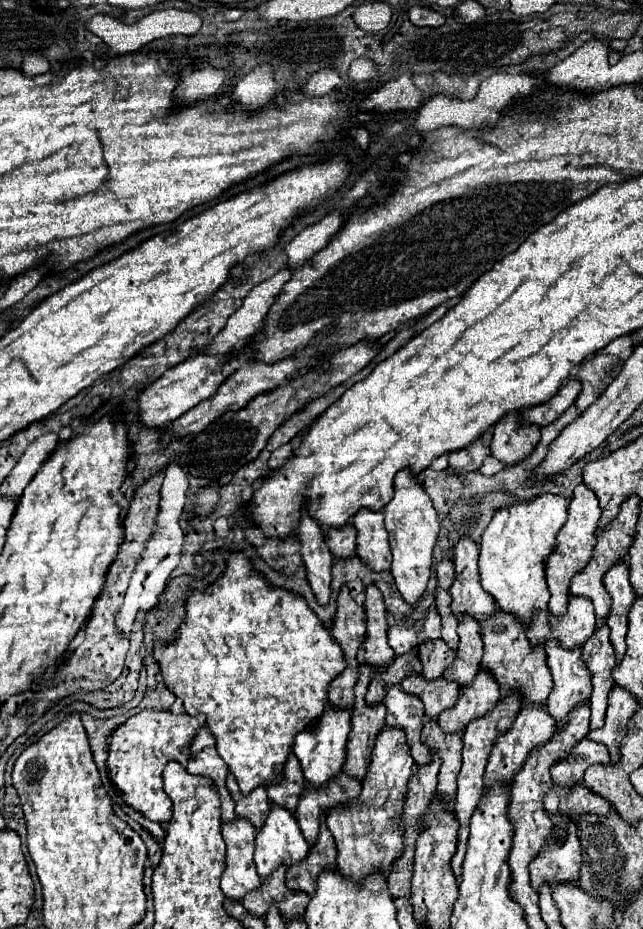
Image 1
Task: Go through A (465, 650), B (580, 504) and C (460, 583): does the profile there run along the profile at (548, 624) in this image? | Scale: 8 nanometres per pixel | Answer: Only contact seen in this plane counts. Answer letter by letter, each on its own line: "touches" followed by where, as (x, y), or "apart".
A: apart
B: touches (566, 609)
C: apart

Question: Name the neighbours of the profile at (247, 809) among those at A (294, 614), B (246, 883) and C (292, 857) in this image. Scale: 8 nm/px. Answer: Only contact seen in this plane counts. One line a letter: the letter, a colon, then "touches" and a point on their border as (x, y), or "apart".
A: touches (240, 788)
B: touches (249, 820)
C: touches (265, 819)

